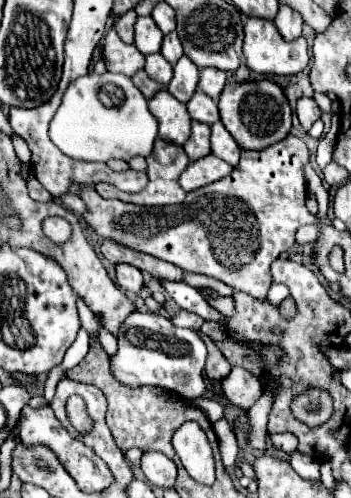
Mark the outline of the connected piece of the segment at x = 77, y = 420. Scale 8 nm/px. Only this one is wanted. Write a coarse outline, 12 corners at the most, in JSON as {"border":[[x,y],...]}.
{"border":[[68,399],[67,416],[79,434],[91,430],[83,399]]}

